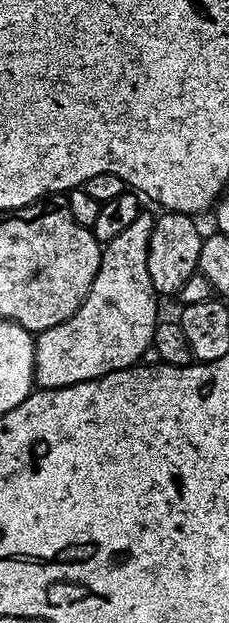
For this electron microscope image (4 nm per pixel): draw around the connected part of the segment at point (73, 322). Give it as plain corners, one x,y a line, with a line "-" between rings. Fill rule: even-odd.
142,211
126,231
122,231
114,239
110,239
100,255
98,275
94,275
94,283
78,311
70,315
68,321
58,323
58,327
50,327
46,331
35,334
36,343
36,376
35,384
41,389
57,389
74,383
82,383
90,379
98,379
107,373
119,369
129,369
137,364
140,357
152,344
152,336
158,324
156,317
156,288
150,283
150,267
146,267
146,255
150,251
150,235
152,234
153,214

